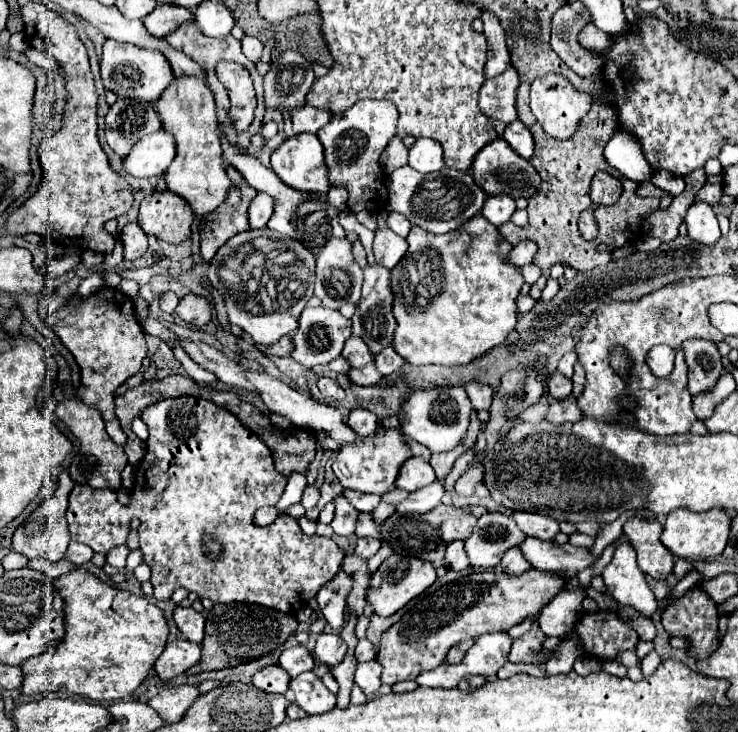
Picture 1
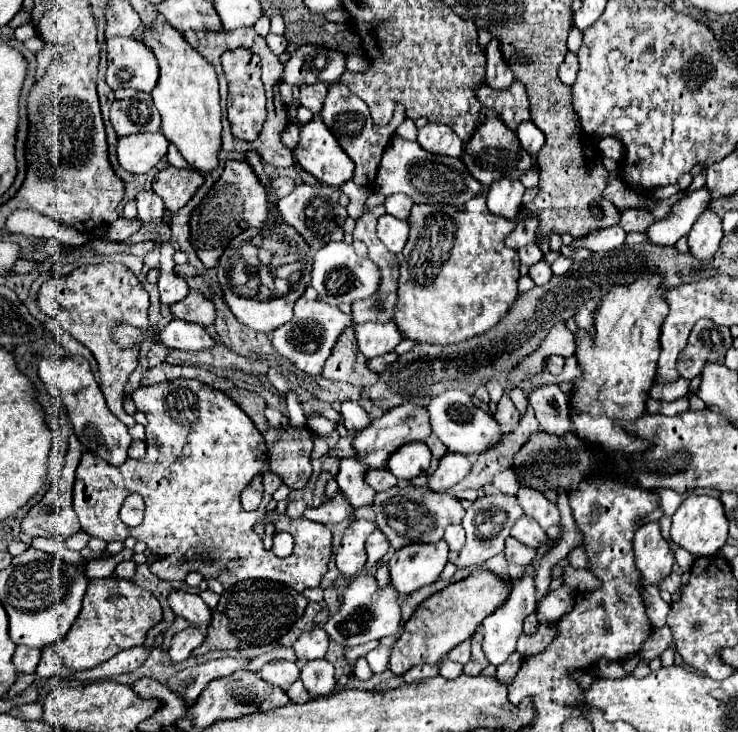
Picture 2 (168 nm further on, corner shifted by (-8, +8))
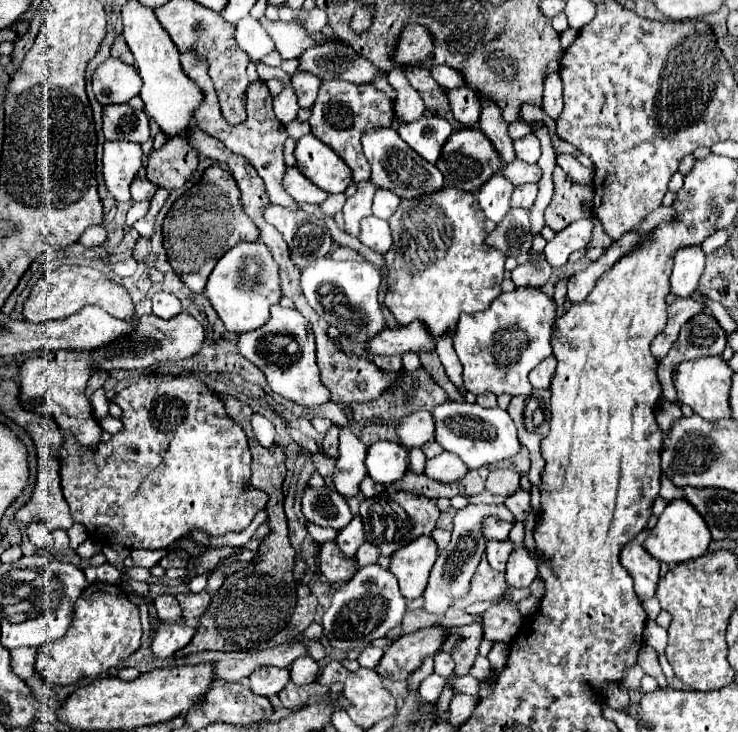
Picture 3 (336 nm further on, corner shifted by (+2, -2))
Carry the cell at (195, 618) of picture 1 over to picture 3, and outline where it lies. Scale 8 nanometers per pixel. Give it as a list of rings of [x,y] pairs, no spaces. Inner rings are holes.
[[[160,594],[154,600],[154,608],[156,608],[158,616],[166,622],[176,622],[176,618],[182,616],[182,608],[180,608],[176,596],[170,596],[170,594]]]

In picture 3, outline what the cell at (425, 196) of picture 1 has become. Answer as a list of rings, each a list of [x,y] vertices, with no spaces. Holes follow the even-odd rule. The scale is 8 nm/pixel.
[[[374,126],[366,128],[362,132],[362,152],[368,158],[368,164],[372,168],[372,180],[378,188],[390,188],[400,198],[416,198],[422,194],[428,194],[432,190],[438,190],[444,186],[444,178],[440,170],[422,160],[416,152],[410,152],[410,146],[398,136],[398,132],[392,126]]]

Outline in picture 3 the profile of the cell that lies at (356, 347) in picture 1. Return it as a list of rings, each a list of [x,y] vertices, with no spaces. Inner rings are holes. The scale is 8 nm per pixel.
[[[414,320],[408,326],[386,328],[382,334],[368,342],[372,354],[404,354],[404,352],[432,352],[436,348],[434,336],[426,332],[422,320]]]

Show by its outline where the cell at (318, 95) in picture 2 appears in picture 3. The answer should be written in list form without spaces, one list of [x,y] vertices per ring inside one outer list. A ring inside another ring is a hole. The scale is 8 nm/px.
[[[296,72],[292,76],[292,84],[296,88],[300,108],[312,108],[316,94],[318,94],[318,88],[320,88],[320,82],[322,80],[318,76],[314,76],[312,72]]]

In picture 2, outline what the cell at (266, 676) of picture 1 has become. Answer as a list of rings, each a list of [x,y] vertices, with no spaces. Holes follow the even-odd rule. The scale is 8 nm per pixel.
[[[274,660],[268,662],[262,670],[260,670],[260,678],[280,686],[282,690],[288,690],[288,686],[292,682],[296,682],[300,676],[300,666],[296,662],[286,662],[286,660]]]

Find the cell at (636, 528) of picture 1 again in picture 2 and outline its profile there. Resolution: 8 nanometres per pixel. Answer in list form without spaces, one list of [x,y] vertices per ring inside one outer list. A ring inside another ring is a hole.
[[[648,522],[636,530],[634,556],[640,574],[648,578],[648,582],[658,584],[672,572],[674,552],[670,548],[670,542],[662,538],[658,522]]]

